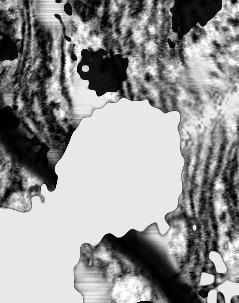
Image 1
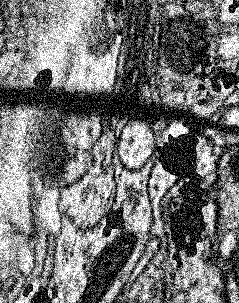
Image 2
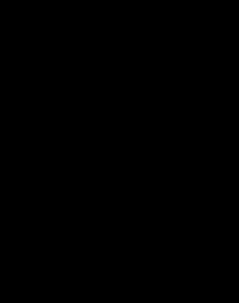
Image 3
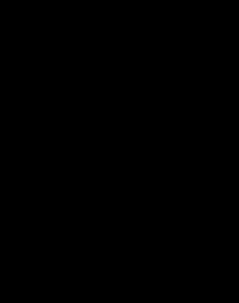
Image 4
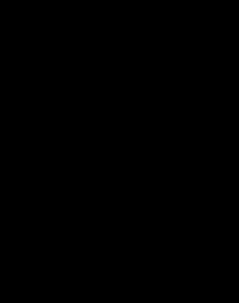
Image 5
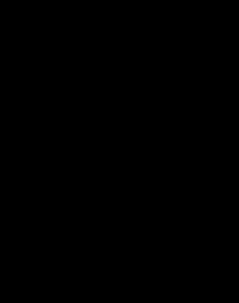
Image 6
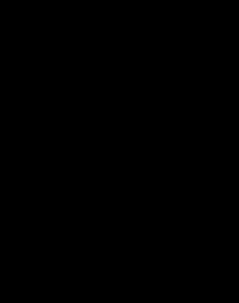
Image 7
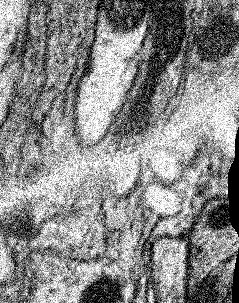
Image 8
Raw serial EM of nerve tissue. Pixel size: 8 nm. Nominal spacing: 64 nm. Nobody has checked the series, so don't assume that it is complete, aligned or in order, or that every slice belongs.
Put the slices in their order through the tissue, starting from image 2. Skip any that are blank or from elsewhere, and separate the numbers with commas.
2, 8, 1

